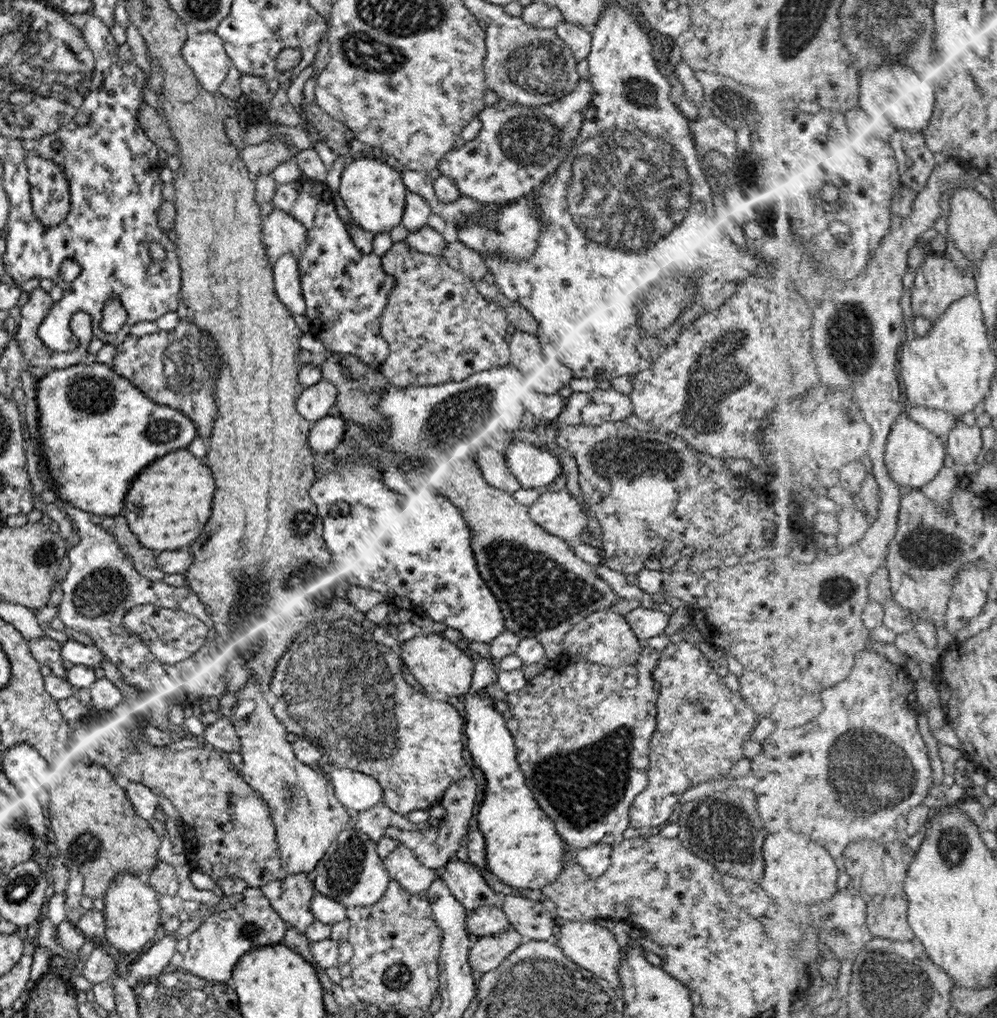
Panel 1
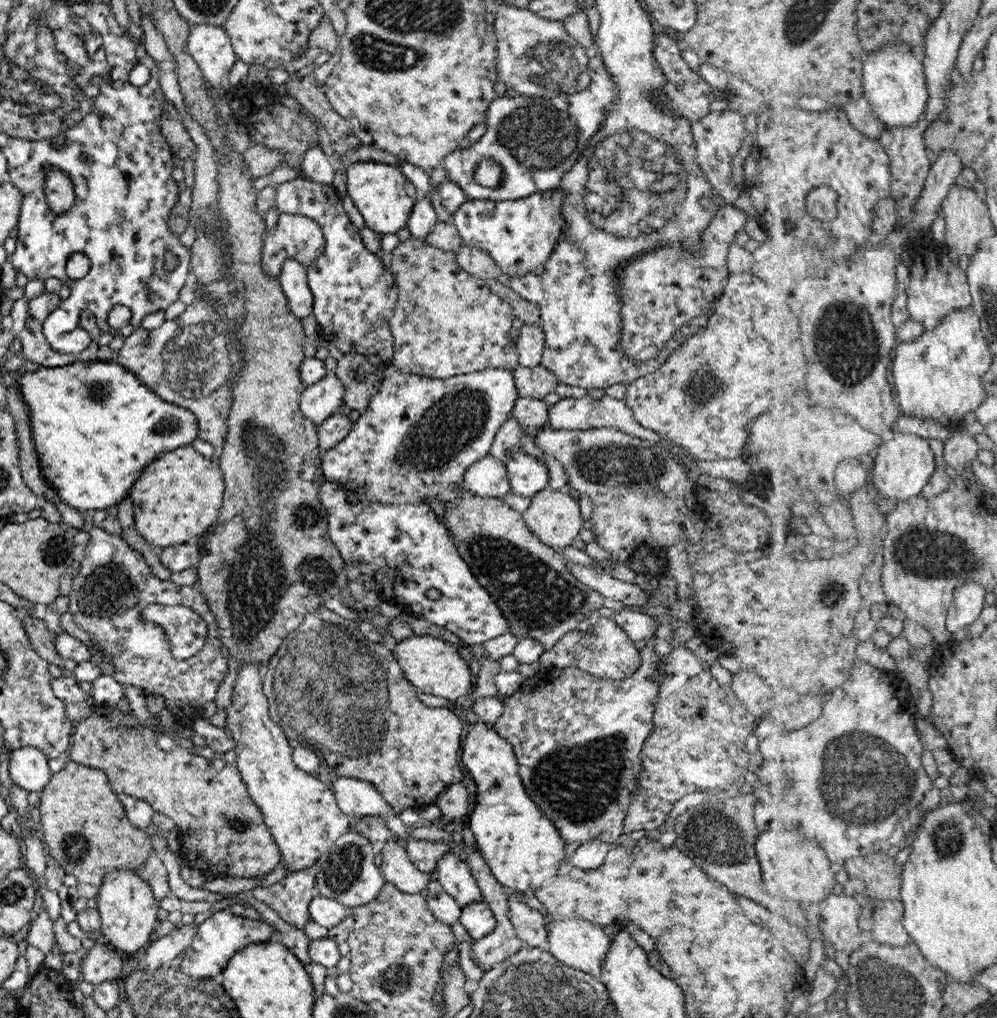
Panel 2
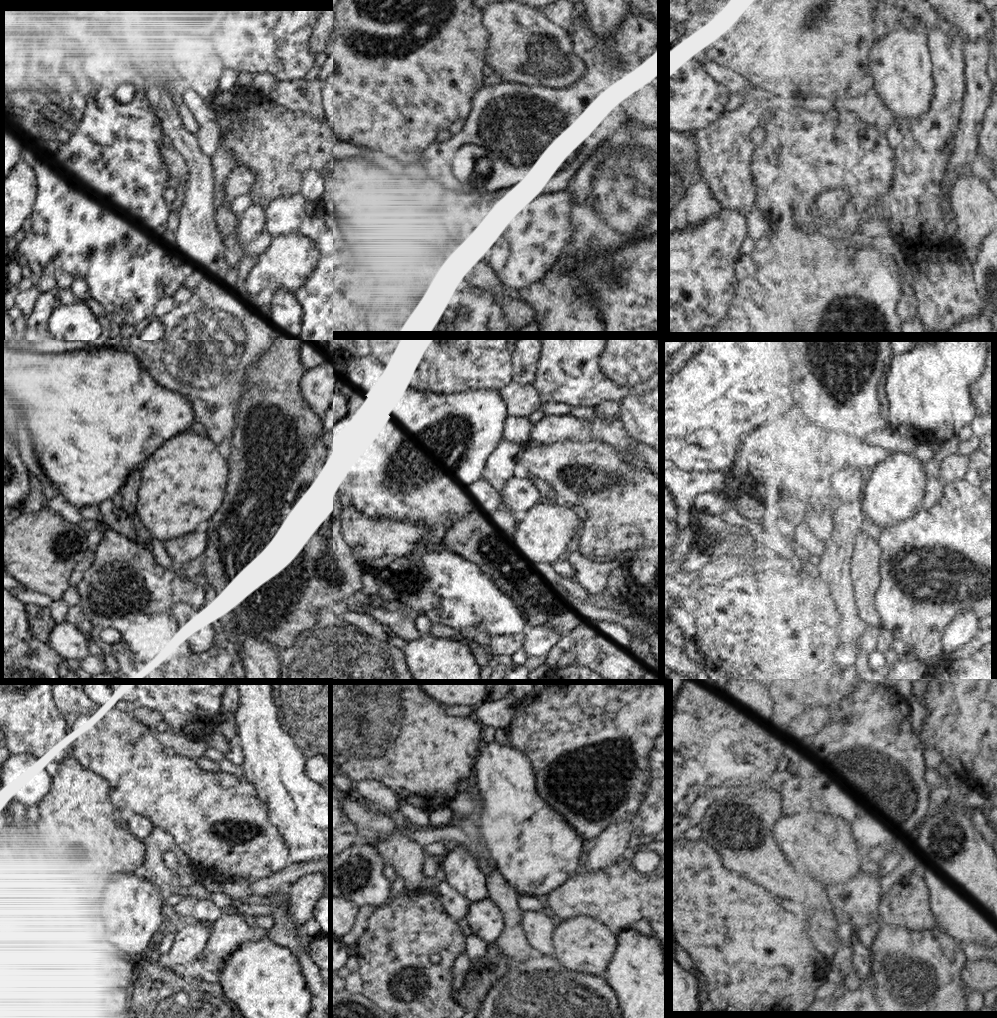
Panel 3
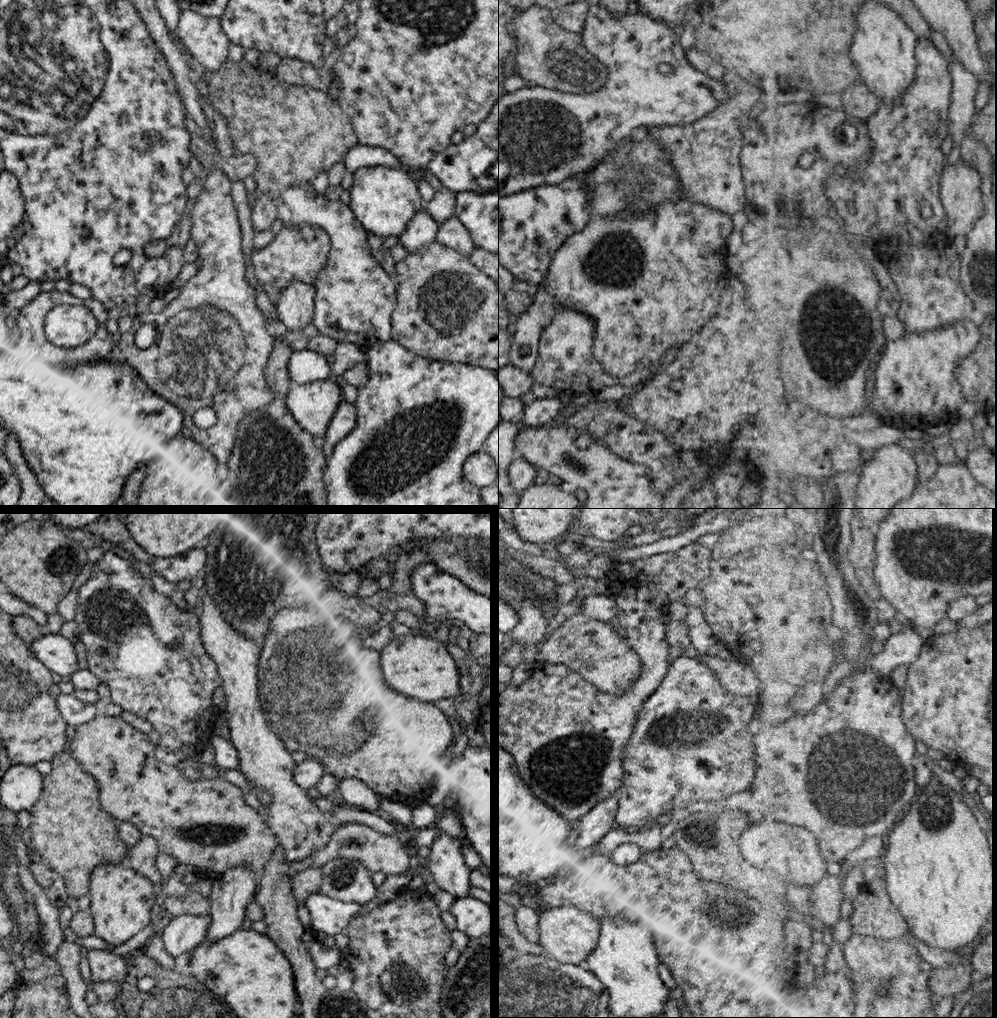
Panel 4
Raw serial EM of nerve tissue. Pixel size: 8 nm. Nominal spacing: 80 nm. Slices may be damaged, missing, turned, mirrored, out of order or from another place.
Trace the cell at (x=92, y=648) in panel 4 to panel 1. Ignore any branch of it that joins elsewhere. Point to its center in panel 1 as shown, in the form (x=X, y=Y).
(x=101, y=586)

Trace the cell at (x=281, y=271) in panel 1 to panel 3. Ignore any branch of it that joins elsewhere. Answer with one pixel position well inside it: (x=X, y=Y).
(x=285, y=315)

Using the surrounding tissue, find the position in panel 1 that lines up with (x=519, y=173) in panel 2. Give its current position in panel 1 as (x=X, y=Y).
(x=514, y=177)

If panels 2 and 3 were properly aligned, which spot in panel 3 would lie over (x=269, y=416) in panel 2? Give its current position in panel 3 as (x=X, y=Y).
(x=271, y=398)

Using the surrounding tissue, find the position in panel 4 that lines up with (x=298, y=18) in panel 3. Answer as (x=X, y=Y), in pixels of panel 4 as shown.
(x=301, y=2)

